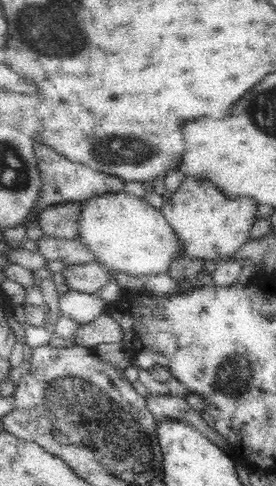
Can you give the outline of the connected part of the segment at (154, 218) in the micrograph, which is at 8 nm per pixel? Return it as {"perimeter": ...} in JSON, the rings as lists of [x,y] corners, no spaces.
{"perimeter":[[[114,193],[111,195],[96,195],[81,202],[77,222],[77,239],[95,254],[97,262],[102,267],[111,268],[125,274],[140,277],[140,274],[166,273],[168,264],[178,256],[178,236],[165,219],[161,210],[154,210],[145,199],[129,193]]]}

